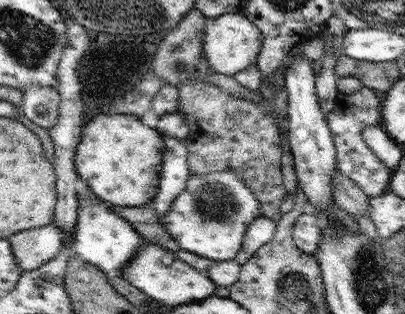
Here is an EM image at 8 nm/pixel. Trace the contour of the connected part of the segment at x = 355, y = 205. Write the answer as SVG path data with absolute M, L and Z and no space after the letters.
M336 170L332 175L332 186L334 186L334 204L338 208L348 212L353 217L368 216L368 197L358 189L354 181L346 178Z

